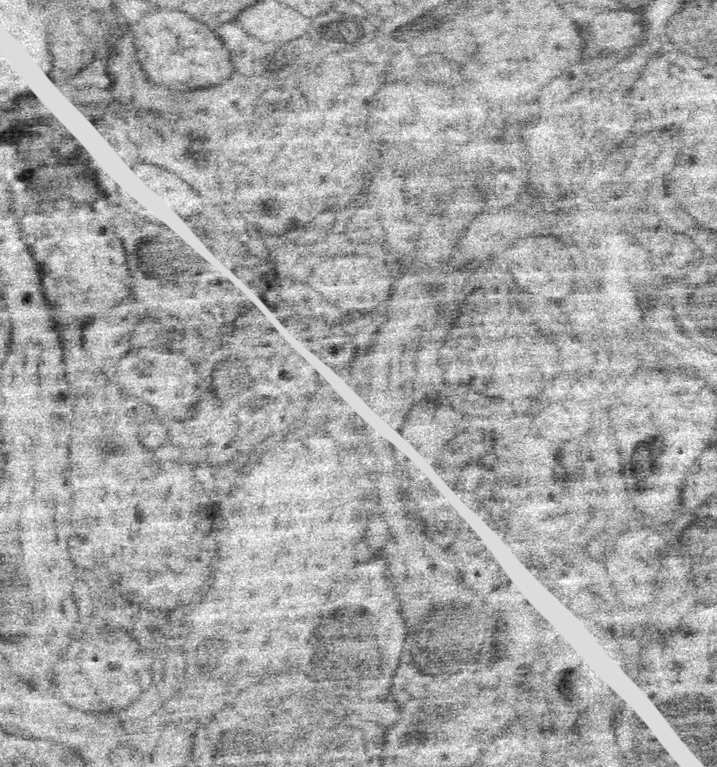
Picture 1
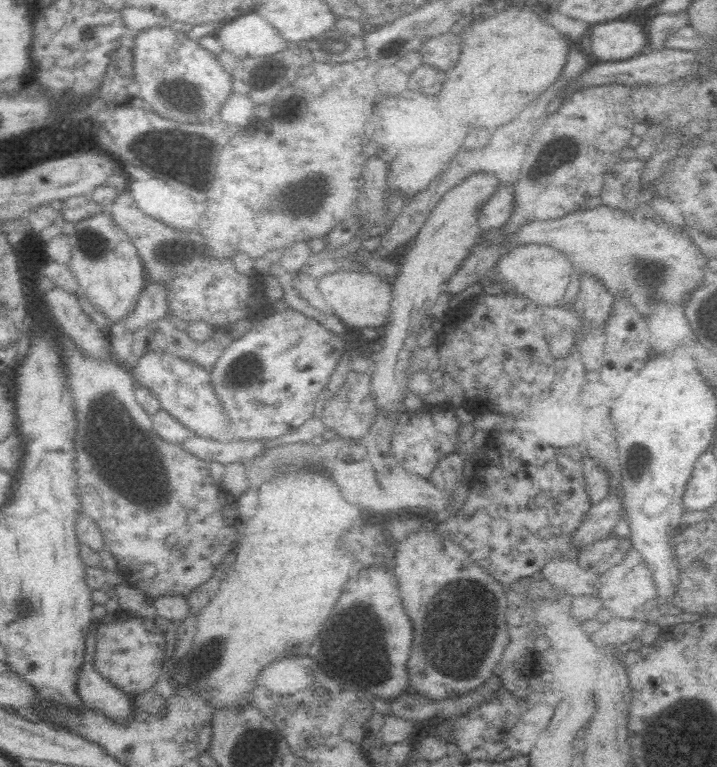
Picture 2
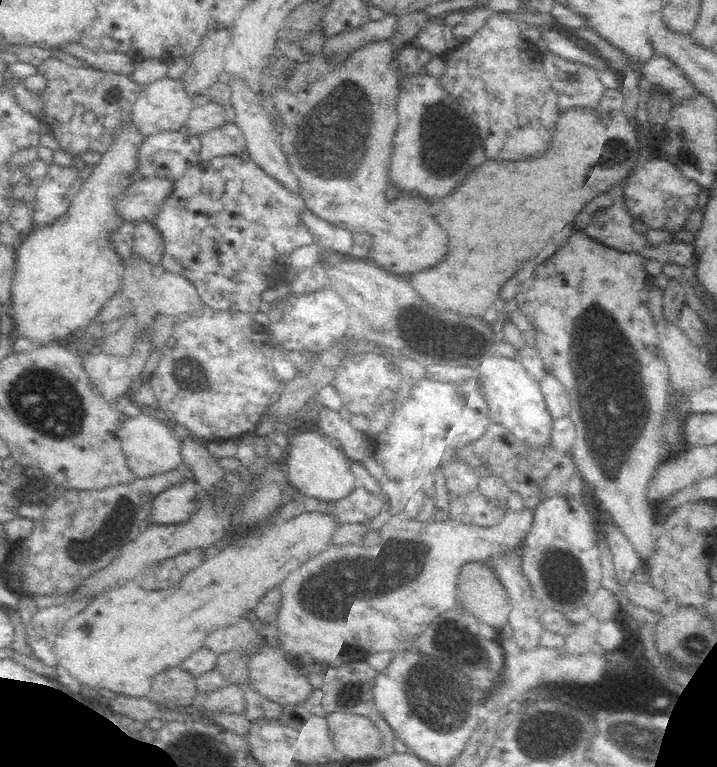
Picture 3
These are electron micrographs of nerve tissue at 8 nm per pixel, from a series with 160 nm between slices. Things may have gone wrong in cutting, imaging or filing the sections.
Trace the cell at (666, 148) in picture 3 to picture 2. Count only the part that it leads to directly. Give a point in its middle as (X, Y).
(94, 692)

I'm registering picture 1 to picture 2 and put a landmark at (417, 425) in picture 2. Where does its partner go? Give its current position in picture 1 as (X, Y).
(420, 422)

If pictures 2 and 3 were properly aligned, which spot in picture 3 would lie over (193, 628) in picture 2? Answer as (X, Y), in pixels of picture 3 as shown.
(600, 196)

